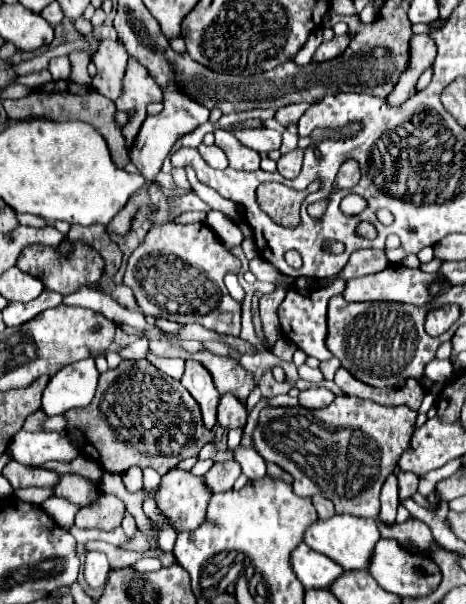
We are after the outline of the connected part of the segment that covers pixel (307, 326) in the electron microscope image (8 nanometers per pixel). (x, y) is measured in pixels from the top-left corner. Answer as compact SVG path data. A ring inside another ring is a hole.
M338 278L330 288L322 288L322 290L306 288L306 286L290 288L284 302L278 306L278 318L280 318L284 338L294 342L308 356L314 356L318 360L332 358L332 352L326 348L326 330L328 330L326 328L326 308L328 308L328 300L332 296L344 292L344 284L346 284L346 280Z

